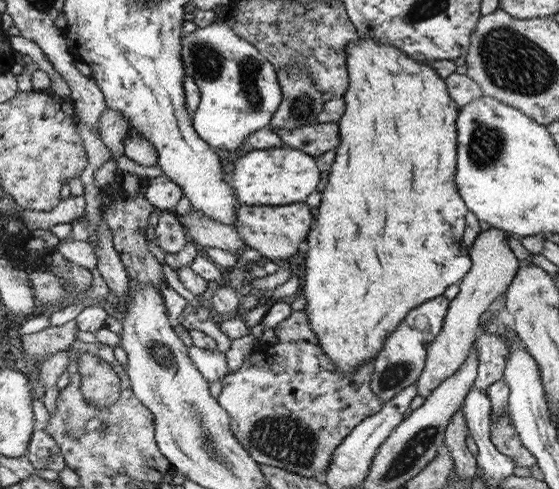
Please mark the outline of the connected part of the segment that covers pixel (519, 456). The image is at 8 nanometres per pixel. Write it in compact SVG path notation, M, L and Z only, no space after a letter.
M493 410L489 416L490 439L499 453L509 457L516 466L528 468L537 464L537 458L524 446L520 438L520 432L517 432L513 424L512 414L506 410L497 418L493 416Z

